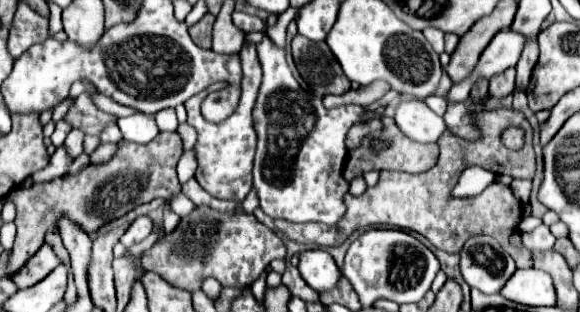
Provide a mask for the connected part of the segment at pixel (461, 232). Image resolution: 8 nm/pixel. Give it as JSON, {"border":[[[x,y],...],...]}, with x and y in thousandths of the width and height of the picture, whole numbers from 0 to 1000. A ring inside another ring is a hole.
{"border":[[[853,349],[843,362],[819,362],[816,394],[826,413],[829,439],[822,452],[805,452],[798,439],[781,433],[774,413],[764,420],[757,439],[757,516],[733,554],[705,561],[688,548],[657,548],[653,587],[636,599],[626,625],[598,625],[595,631],[595,689],[581,715],[581,728],[564,728],[550,715],[498,715],[498,708],[474,708],[474,734],[498,760],[509,779],[543,779],[553,792],[588,785],[612,734],[633,721],[678,721],[688,734],[709,734],[736,760],[753,798],[764,804],[791,804],[798,779],[812,753],[850,753],[869,804],[874,804],[891,856],[916,856],[916,811],[902,792],[891,715],[898,702],[898,651],[884,631],[881,606],[864,587],[847,587],[833,619],[802,638],[781,638],[778,606],[788,587],[788,567],[798,542],[812,529],[829,529],[847,542],[850,554],[878,554],[878,561],[909,561],[919,574],[922,554],[922,490],[916,465],[916,407],[909,381],[884,349]],[[878,407],[895,407],[905,420],[905,465],[895,484],[881,484],[867,465],[864,433]]]}

